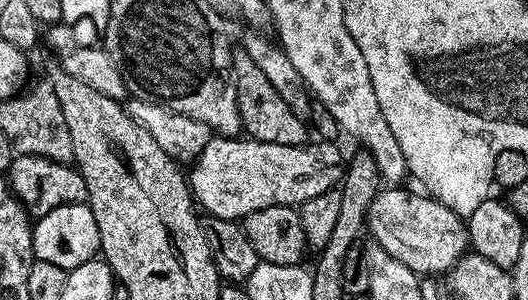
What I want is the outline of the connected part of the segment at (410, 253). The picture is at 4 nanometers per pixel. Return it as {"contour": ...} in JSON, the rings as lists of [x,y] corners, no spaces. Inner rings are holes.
{"contour":[[[391,187],[371,204],[365,226],[370,240],[385,247],[393,259],[405,263],[420,275],[446,275],[469,249],[467,222],[455,210],[426,192],[410,193],[403,187]],[[387,193],[387,194],[386,194]]]}

